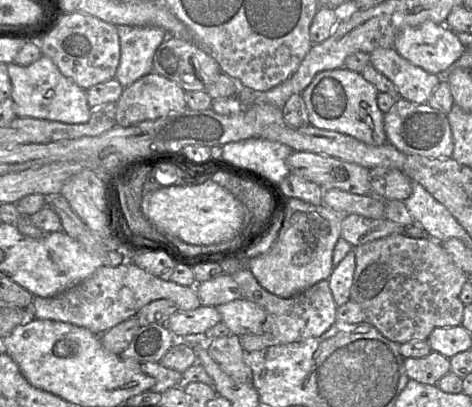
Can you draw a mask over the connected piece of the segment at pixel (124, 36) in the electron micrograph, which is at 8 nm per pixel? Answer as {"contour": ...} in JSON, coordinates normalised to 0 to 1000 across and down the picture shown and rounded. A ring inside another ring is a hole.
{"contour":[[[246,61],[254,106],[254,150],[244,194],[271,214],[324,177],[324,143],[356,81],[333,64]]]}

